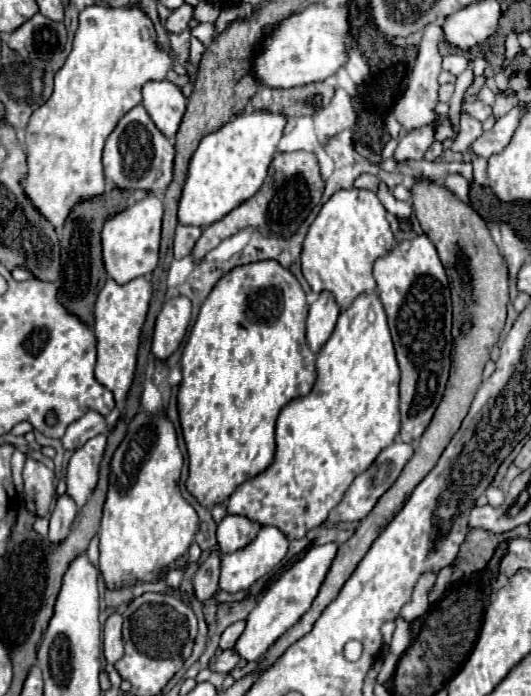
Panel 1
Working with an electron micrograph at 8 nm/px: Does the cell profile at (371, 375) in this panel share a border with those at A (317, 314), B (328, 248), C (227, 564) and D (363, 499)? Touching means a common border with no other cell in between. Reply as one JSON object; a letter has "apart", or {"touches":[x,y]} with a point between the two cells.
{"A":{"touches":[331,334]},"B":{"touches":[355,298]},"C":{"touches":[278,528]},"D":{"touches":[355,478]}}

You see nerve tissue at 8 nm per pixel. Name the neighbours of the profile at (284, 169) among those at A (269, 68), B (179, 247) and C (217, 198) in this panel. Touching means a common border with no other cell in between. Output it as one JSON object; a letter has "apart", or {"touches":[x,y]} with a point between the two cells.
{"A":"apart","B":{"touches":[196,242]},"C":{"touches":[246,199]}}

